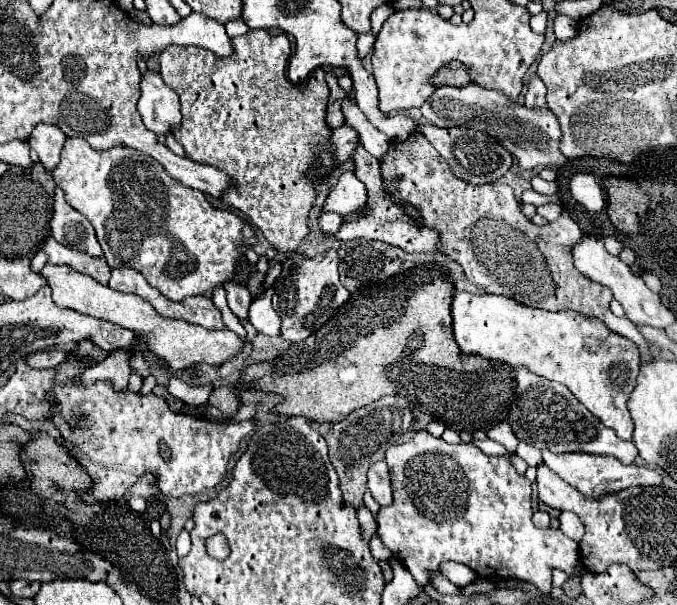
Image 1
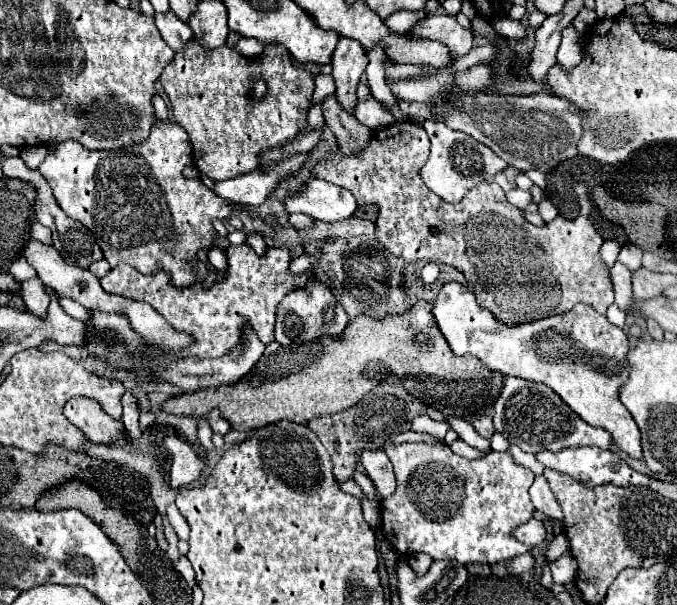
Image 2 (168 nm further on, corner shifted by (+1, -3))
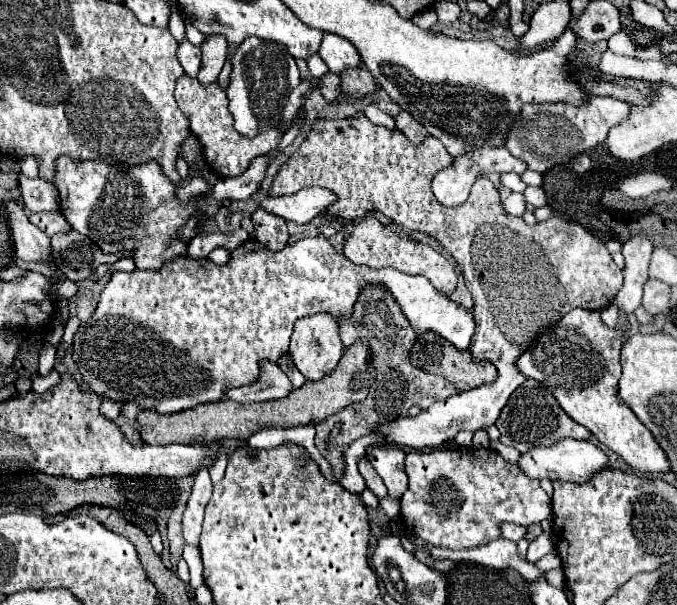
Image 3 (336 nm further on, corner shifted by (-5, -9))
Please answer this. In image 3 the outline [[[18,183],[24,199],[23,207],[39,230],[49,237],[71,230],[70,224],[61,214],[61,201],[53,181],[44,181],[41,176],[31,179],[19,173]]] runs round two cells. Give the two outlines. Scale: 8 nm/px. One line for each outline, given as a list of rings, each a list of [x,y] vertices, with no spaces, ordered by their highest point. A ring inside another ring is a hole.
[[[18,174],[19,190],[24,199],[24,208],[28,214],[33,213],[61,213],[61,201],[58,189],[53,181],[44,181],[41,176],[27,178],[25,174]]]
[[[33,213],[31,218],[32,223],[49,237],[71,230],[70,224],[61,213]]]

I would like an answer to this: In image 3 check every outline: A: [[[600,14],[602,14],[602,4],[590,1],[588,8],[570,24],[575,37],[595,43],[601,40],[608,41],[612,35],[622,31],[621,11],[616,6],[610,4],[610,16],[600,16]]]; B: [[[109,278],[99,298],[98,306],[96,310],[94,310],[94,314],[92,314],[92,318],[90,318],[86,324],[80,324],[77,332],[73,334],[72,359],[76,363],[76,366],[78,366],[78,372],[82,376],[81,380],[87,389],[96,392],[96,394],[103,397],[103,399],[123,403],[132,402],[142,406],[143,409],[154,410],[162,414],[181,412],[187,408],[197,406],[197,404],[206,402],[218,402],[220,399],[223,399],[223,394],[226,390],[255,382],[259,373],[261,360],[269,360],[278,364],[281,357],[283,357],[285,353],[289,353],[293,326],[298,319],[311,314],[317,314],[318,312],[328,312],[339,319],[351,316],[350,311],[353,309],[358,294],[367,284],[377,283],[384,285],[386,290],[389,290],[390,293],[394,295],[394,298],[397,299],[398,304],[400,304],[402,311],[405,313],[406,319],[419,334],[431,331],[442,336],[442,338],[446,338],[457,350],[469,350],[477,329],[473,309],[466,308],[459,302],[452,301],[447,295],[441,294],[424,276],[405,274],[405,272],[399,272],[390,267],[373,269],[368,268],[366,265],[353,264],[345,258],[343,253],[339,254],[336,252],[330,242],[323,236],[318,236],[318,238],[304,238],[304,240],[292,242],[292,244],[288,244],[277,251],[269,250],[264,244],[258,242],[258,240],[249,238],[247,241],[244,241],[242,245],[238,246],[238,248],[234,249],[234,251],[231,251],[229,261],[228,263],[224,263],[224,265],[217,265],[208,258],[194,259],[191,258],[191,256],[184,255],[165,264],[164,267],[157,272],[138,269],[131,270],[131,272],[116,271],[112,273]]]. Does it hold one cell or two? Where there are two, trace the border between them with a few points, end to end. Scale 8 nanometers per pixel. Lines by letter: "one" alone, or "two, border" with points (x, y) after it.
A: one
B: one

